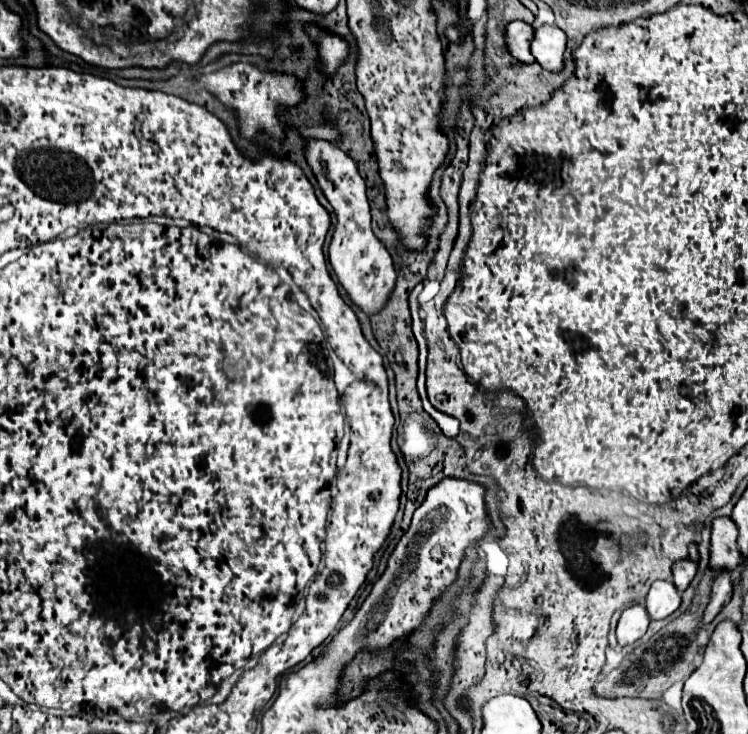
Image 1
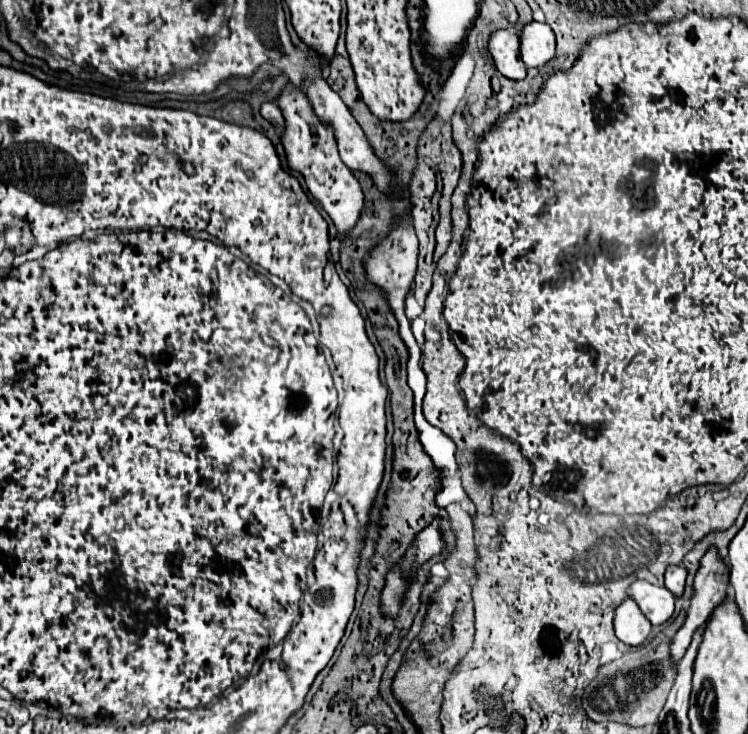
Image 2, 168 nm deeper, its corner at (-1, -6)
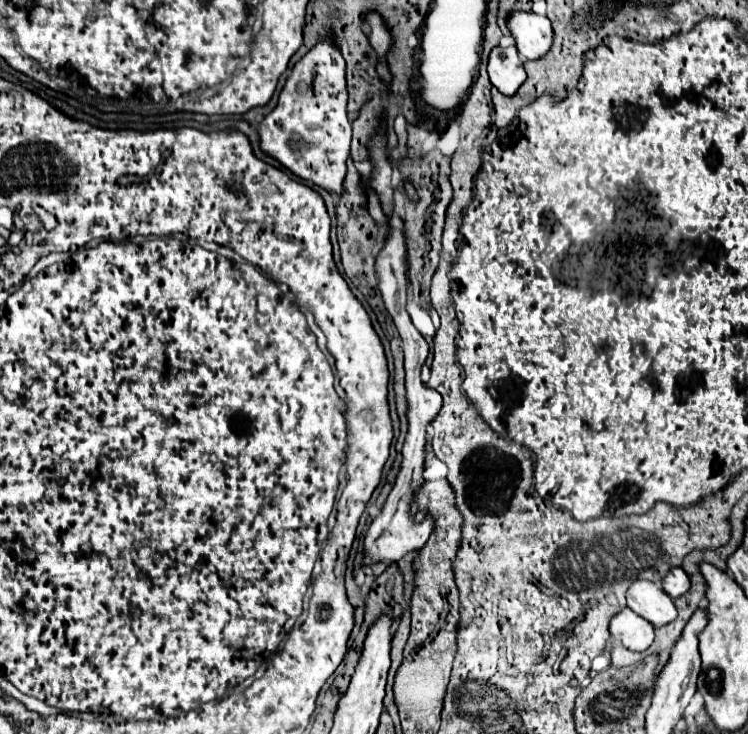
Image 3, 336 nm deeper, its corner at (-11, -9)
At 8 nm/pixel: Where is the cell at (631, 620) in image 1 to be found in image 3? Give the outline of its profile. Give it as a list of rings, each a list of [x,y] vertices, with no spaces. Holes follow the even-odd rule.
[[[629,607],[611,617],[609,633],[617,637],[623,647],[637,653],[649,649],[653,643],[653,627],[649,625],[649,621],[633,613]]]

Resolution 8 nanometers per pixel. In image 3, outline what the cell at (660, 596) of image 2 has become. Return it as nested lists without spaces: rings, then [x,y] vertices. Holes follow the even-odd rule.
[[[635,581],[627,589],[627,605],[653,627],[667,625],[677,617],[673,599],[653,581]]]

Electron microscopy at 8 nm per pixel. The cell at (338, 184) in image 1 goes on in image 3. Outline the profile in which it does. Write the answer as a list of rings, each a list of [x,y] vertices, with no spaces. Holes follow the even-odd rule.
[[[325,39],[317,43],[287,77],[277,107],[259,125],[259,149],[297,177],[313,181],[331,193],[343,193],[349,143],[351,123],[347,119],[345,59],[339,49]]]

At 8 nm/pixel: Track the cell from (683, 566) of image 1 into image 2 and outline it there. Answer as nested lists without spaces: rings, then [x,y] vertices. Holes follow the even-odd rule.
[[[669,566],[665,572],[665,588],[673,592],[673,596],[681,596],[685,590],[687,570],[683,566]]]

